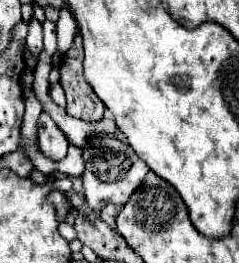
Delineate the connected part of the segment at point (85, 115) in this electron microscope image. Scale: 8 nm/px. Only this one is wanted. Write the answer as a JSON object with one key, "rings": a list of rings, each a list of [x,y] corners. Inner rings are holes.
{"rings":[[[79,29],[74,37],[74,45],[62,57],[60,85],[66,91],[68,115],[82,121],[98,121],[104,117],[105,105],[82,77],[82,35]]]}

